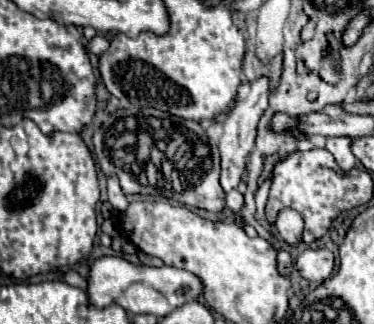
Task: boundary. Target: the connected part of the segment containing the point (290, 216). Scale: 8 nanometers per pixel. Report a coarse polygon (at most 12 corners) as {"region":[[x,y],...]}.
{"region":[[282,210],[276,226],[284,244],[300,246],[304,222],[296,210]]}

